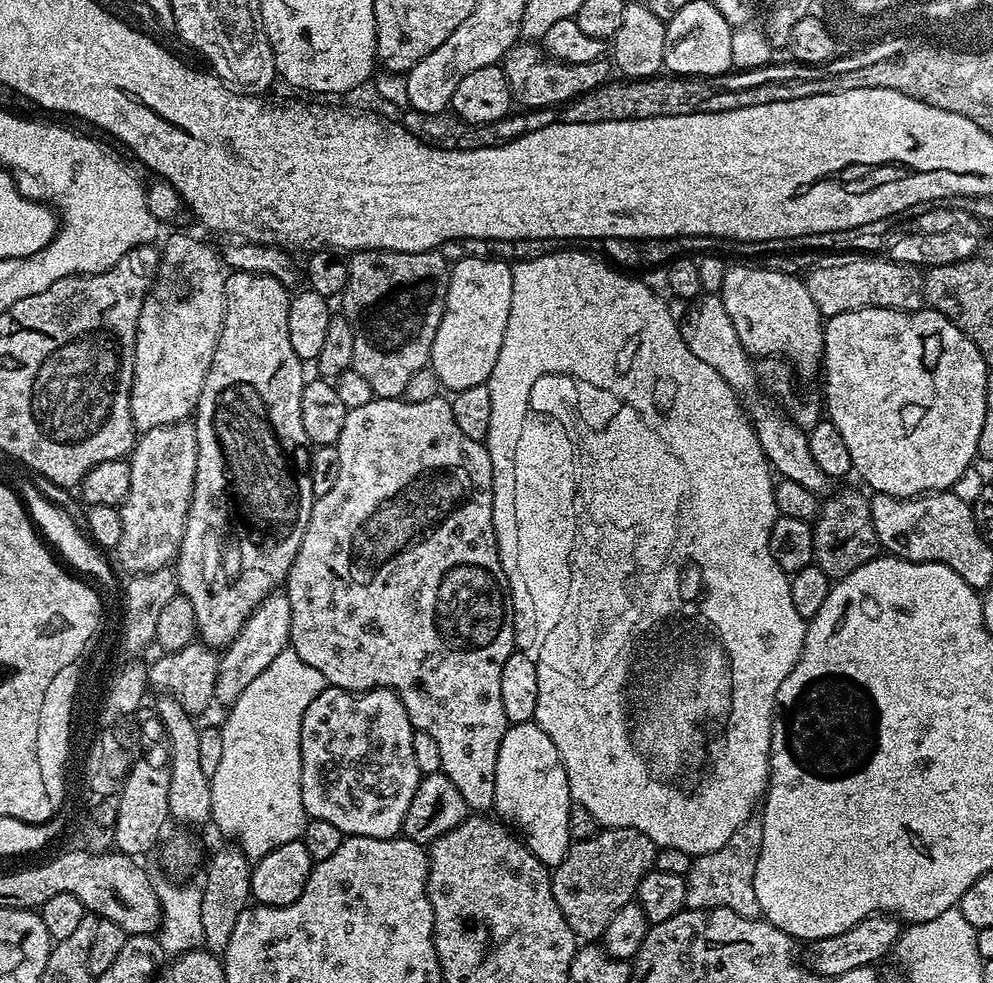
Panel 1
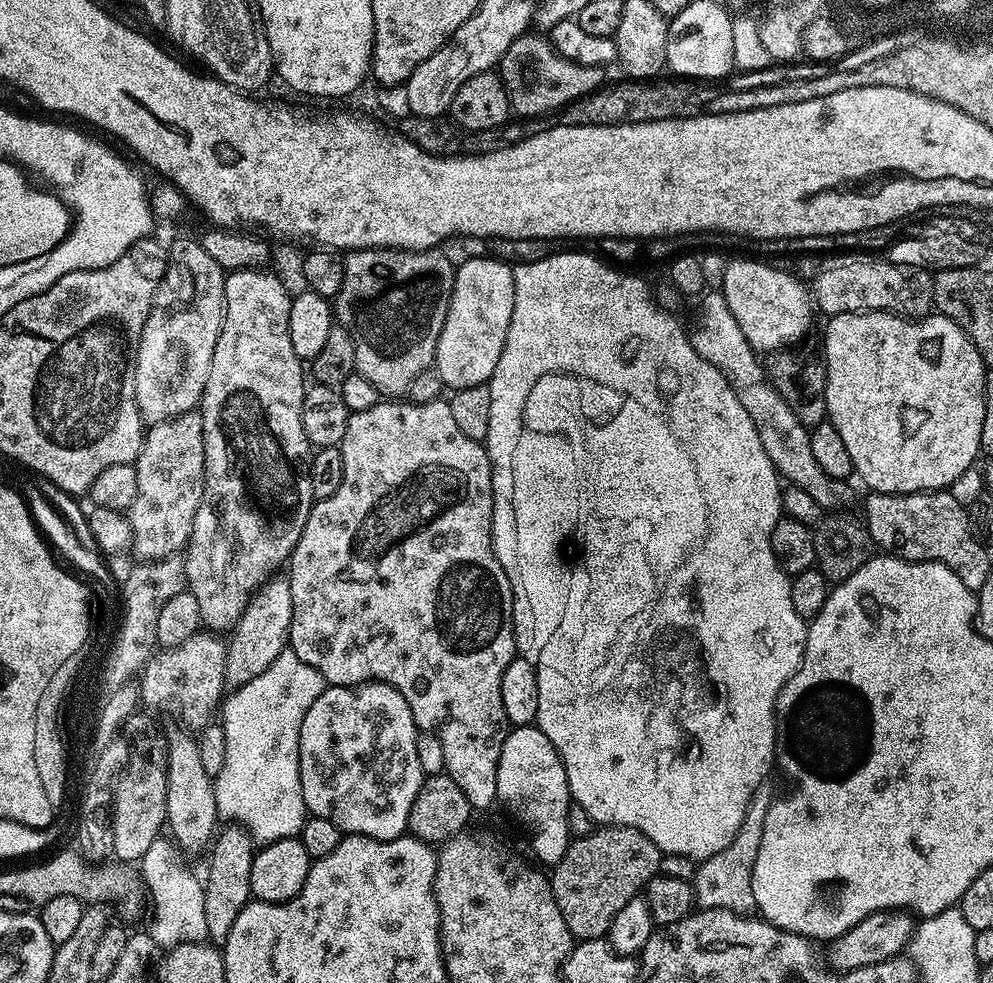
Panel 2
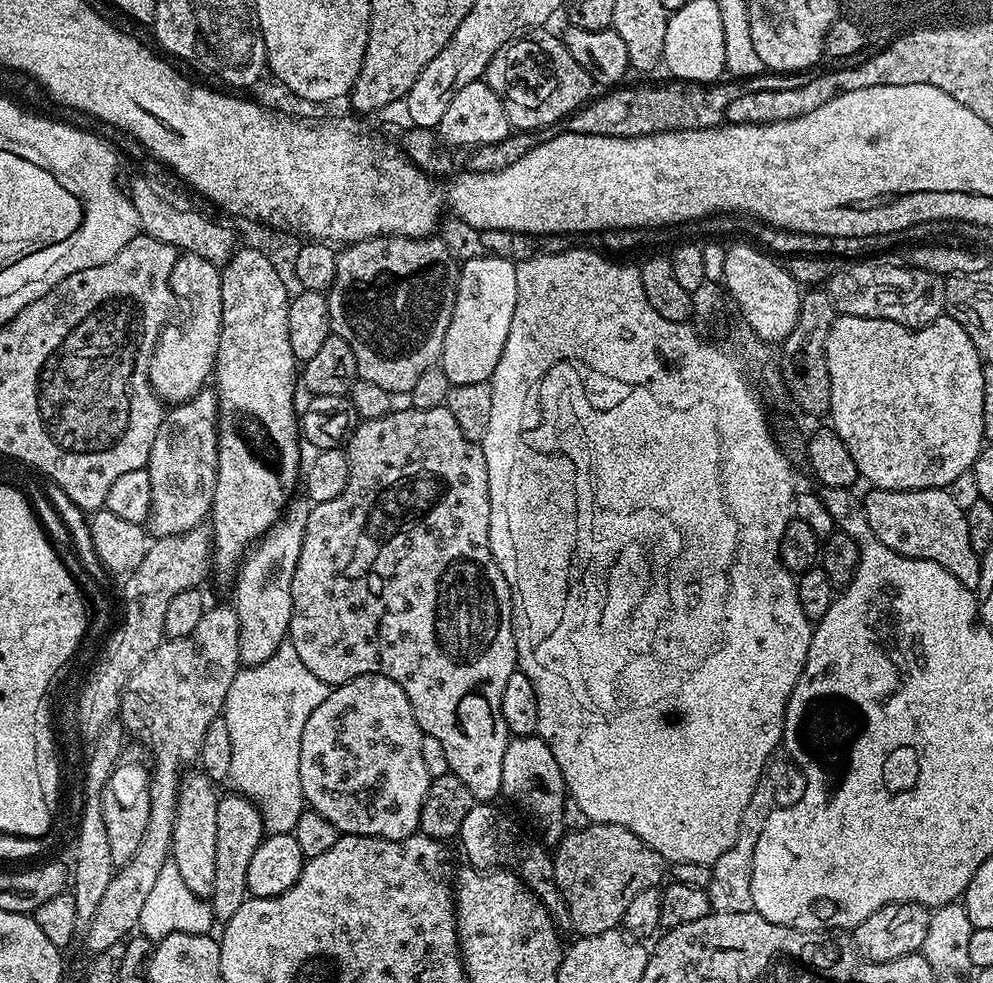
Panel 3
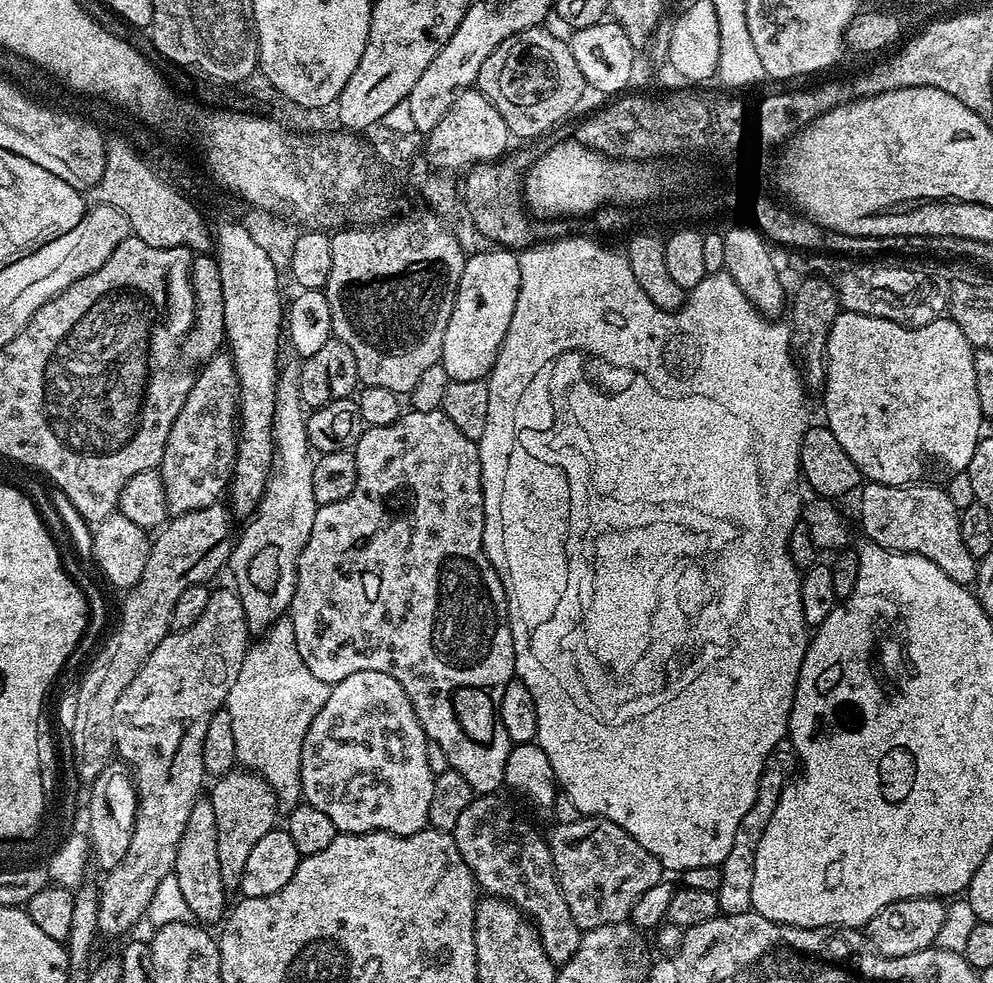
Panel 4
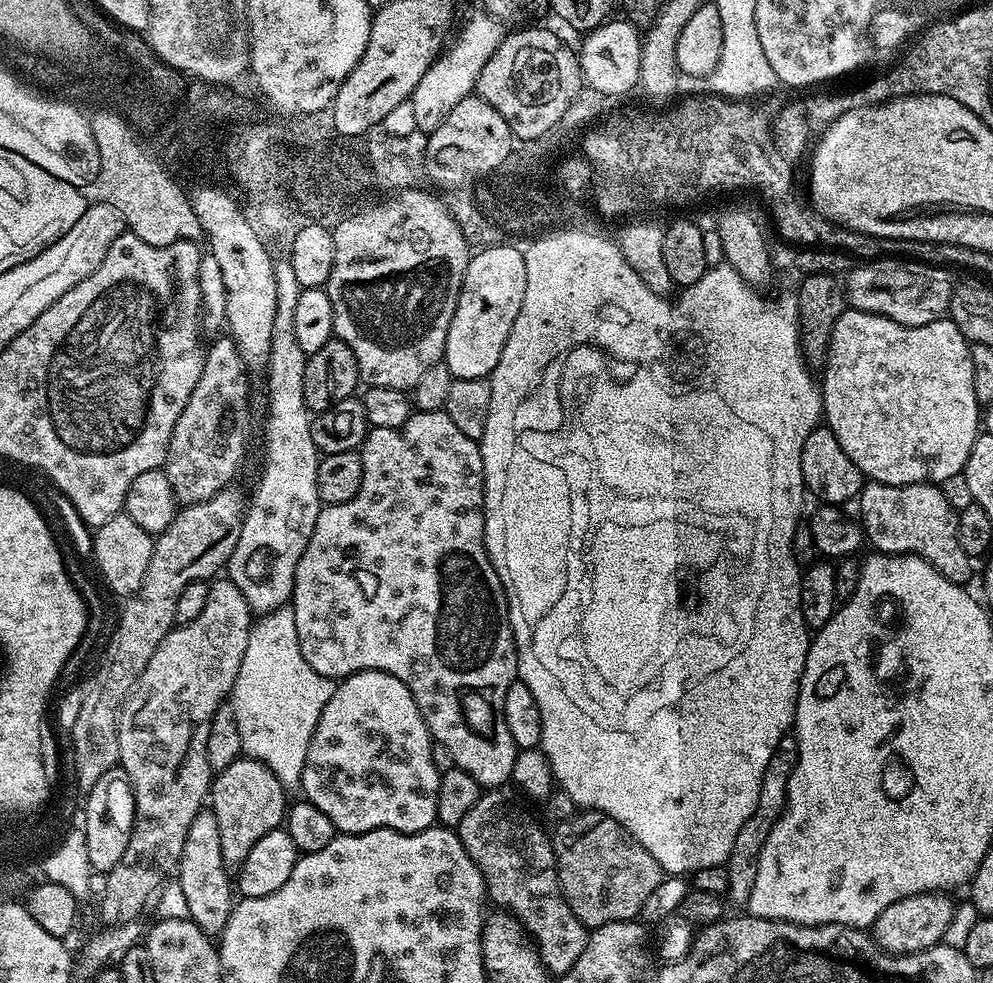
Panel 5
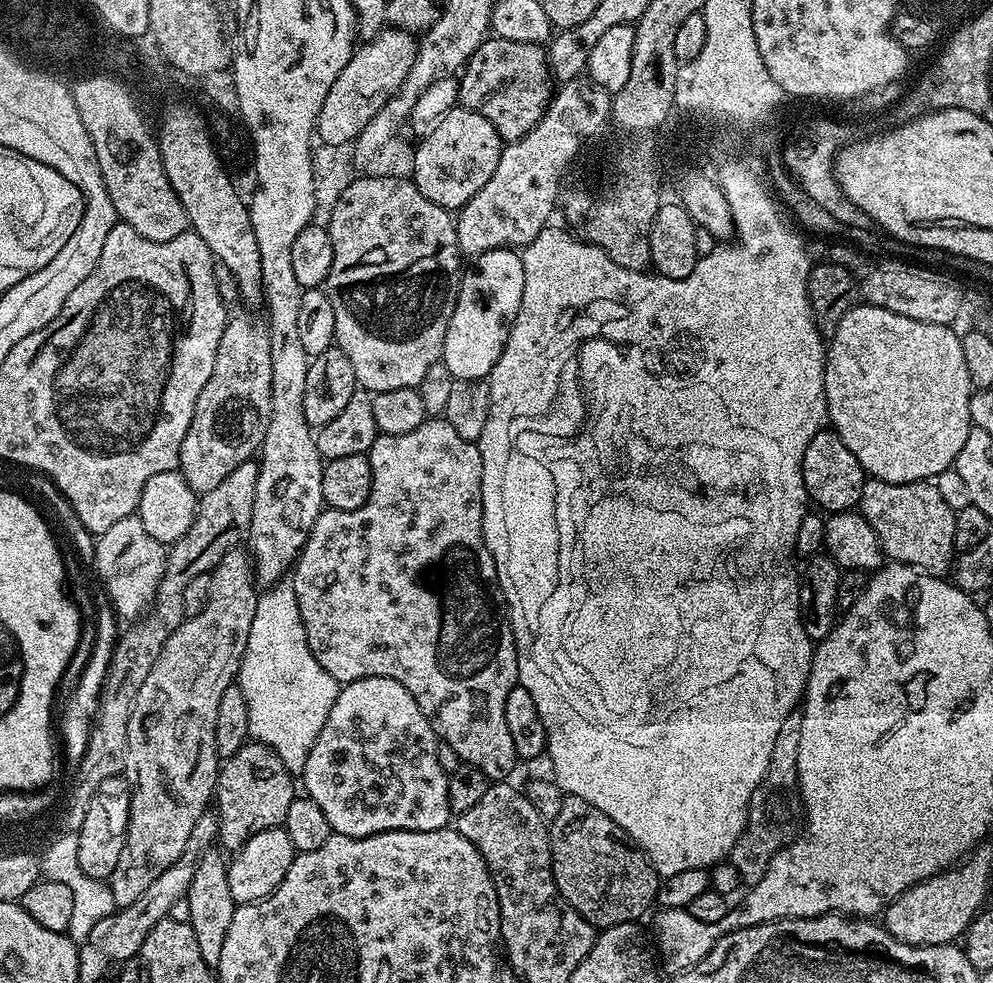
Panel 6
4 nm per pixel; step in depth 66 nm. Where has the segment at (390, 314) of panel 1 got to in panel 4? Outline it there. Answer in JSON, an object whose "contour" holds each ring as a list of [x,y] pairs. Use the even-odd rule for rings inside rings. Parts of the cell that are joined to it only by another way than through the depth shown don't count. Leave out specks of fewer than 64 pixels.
{"contour":[[[427,214],[427,216],[416,216],[413,220],[396,220],[393,224],[380,223],[384,222],[376,222],[371,226],[349,226],[331,233],[334,266],[330,266],[330,278],[326,291],[332,315],[332,334],[335,339],[346,342],[350,350],[354,350],[354,362],[358,366],[358,380],[361,385],[383,386],[385,390],[397,394],[408,394],[429,366],[440,363],[442,338],[446,338],[446,322],[450,322],[450,314],[454,310],[456,287],[462,278],[466,255],[460,249],[453,229],[436,215]]]}

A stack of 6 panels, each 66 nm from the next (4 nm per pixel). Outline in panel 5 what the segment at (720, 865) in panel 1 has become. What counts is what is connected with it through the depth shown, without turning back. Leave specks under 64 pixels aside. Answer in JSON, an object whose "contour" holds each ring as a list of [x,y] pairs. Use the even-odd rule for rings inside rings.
{"contour":[[[789,734],[783,736],[770,758],[770,766],[766,766],[766,774],[762,778],[762,790],[758,794],[758,806],[756,812],[738,830],[738,838],[734,838],[732,852],[728,855],[726,867],[728,870],[729,897],[747,905],[750,898],[750,890],[754,890],[754,877],[758,875],[758,858],[766,838],[777,820],[784,815],[788,803],[788,775],[792,773],[792,767],[796,765],[796,737]]]}

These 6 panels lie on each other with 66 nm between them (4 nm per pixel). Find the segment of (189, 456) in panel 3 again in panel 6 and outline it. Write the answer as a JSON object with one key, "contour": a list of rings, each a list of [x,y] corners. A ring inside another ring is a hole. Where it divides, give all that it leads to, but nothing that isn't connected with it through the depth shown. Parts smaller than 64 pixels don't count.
{"contour":[[[233,315],[222,330],[222,338],[218,342],[218,358],[214,358],[214,374],[210,374],[210,382],[202,386],[202,394],[198,394],[198,406],[194,406],[194,418],[190,418],[190,428],[182,438],[179,472],[186,482],[198,494],[214,490],[234,466],[253,459],[259,453],[260,445],[268,429],[268,421],[272,418],[270,402],[270,334],[268,325],[263,319],[255,320],[252,316]]]}

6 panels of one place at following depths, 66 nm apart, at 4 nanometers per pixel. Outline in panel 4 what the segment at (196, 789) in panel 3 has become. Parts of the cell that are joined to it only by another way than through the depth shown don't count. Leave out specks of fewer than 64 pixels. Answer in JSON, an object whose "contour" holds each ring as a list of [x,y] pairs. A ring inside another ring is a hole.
{"contour":[[[207,799],[197,800],[194,810],[190,810],[190,818],[186,818],[186,830],[182,830],[182,838],[178,842],[174,875],[193,917],[201,925],[212,926],[215,920],[225,919],[226,893],[222,886],[222,873],[218,871],[218,822],[214,822],[214,806]]]}

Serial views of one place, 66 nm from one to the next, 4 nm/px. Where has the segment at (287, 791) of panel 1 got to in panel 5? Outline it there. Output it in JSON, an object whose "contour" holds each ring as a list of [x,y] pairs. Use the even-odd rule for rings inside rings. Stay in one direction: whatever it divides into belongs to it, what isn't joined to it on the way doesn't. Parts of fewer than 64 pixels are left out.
{"contour":[[[291,606],[265,612],[253,623],[250,638],[246,642],[246,654],[242,654],[242,666],[238,666],[238,678],[232,687],[230,703],[238,718],[238,732],[242,734],[242,753],[245,757],[260,760],[274,770],[285,789],[300,788],[300,775],[306,766],[306,750],[310,750],[310,738],[322,718],[326,702],[330,702],[334,684],[327,676],[318,674],[306,658],[302,658],[302,646],[298,646],[298,626],[294,626],[294,610]]]}

